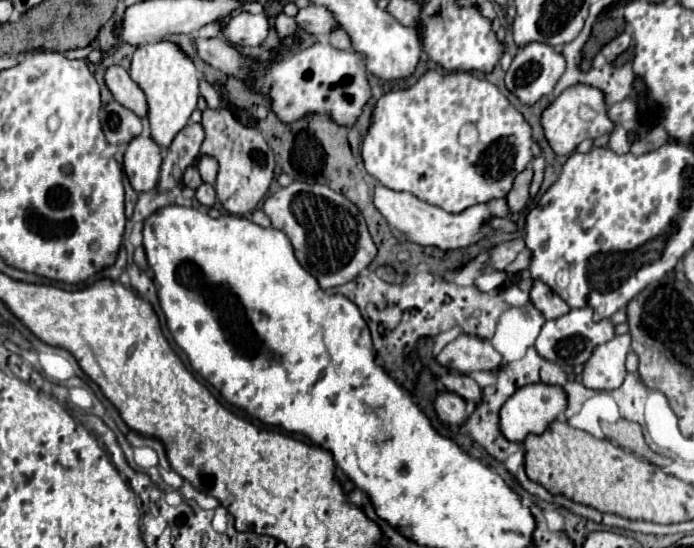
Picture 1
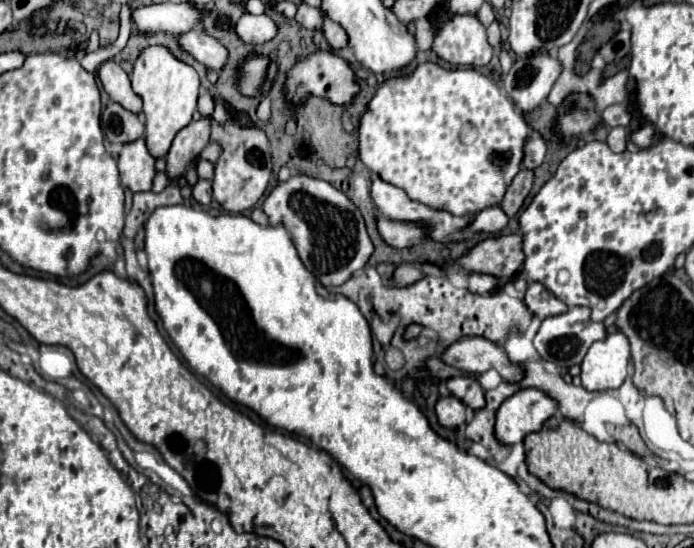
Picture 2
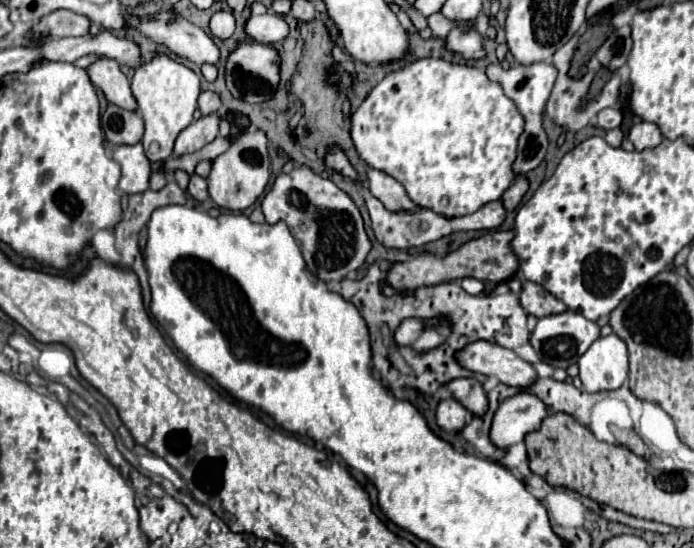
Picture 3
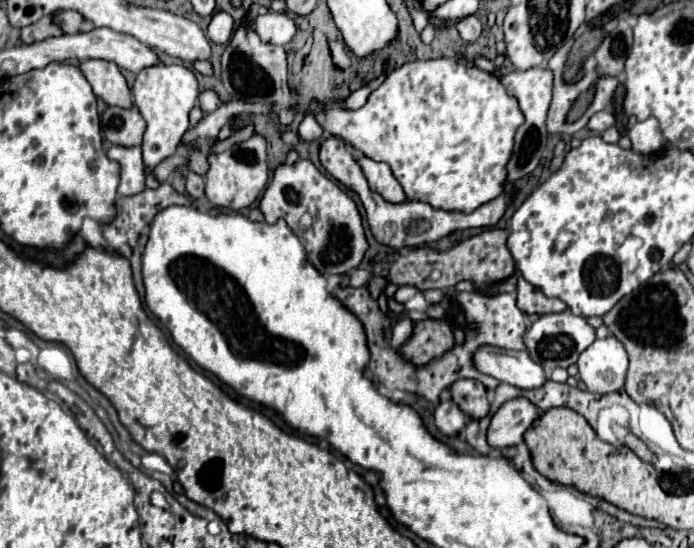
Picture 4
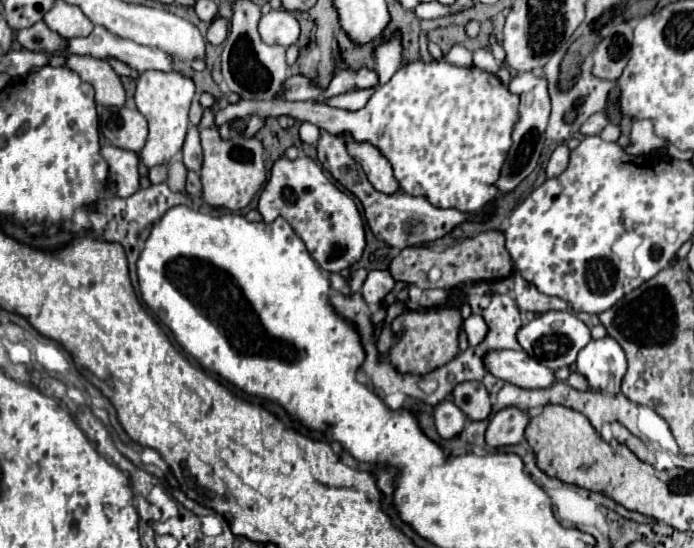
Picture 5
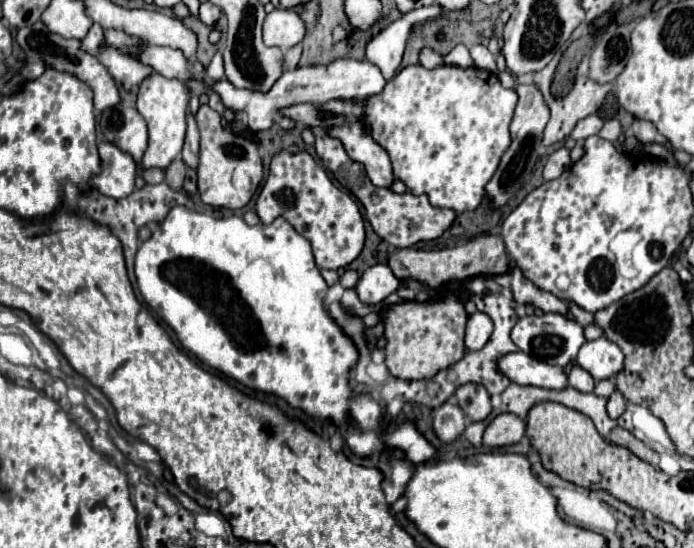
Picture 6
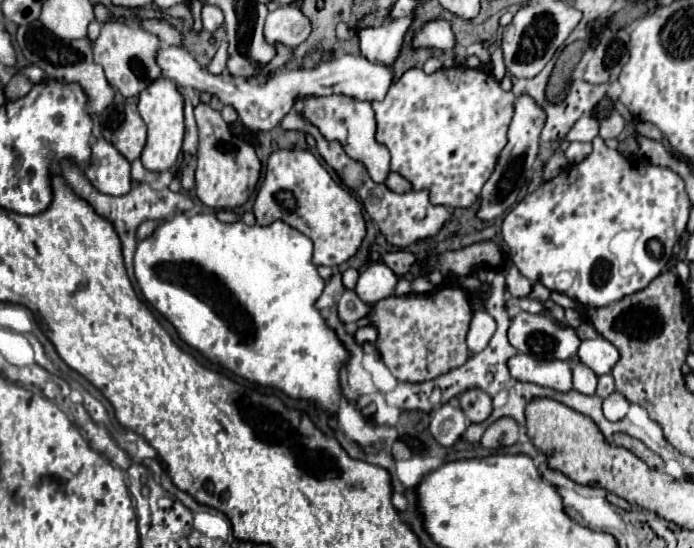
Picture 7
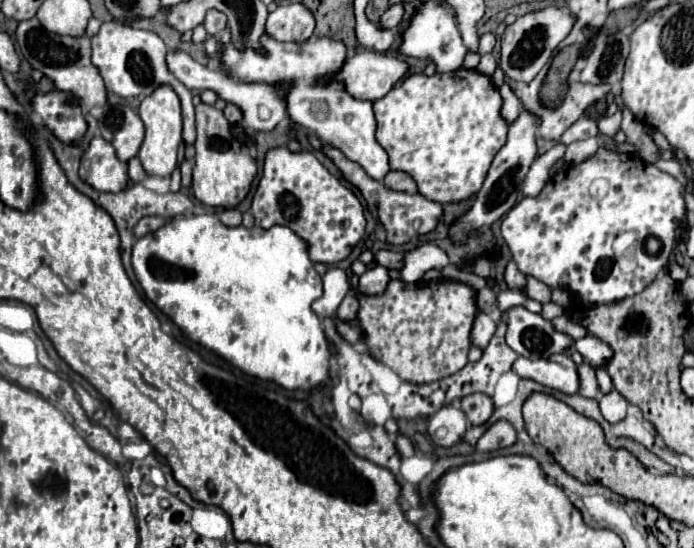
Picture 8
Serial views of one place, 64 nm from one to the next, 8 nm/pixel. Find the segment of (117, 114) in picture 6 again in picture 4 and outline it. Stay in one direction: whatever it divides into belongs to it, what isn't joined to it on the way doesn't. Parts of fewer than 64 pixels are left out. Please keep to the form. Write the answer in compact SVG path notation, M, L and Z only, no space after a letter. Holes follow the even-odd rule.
M106 108L102 114L102 132L116 146L140 146L146 132L146 122L142 114L132 108Z

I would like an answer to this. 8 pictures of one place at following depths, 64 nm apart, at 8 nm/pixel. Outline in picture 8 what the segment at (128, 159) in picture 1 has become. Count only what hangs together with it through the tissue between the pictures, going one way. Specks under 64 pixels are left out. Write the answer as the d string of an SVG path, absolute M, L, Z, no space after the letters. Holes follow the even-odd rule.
M94 136L88 150L80 158L80 180L98 192L120 192L128 184L126 164L116 160L112 144L102 136Z

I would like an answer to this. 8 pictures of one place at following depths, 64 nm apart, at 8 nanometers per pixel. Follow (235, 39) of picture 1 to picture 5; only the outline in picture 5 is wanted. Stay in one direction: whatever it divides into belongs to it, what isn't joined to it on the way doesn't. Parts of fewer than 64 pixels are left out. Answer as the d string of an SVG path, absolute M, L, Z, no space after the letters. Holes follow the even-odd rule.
M270 10L260 20L260 36L266 44L292 46L300 38L300 24L288 10Z

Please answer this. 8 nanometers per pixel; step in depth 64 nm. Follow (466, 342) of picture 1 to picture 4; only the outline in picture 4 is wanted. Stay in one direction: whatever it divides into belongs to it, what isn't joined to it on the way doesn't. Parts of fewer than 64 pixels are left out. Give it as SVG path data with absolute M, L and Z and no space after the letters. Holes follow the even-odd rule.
M484 346L476 352L474 364L480 372L522 390L542 388L548 380L542 366L536 364L526 352Z

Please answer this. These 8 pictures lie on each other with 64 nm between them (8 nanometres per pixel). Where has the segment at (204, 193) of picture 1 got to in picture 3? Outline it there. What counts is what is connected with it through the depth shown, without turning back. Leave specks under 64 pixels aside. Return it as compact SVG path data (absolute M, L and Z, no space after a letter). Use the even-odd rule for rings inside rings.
M192 174L190 176L190 184L188 184L188 194L192 196L192 198L196 198L196 200L206 200L208 198L208 192L206 192L206 180L204 178L200 178L200 176L196 176L196 174Z

